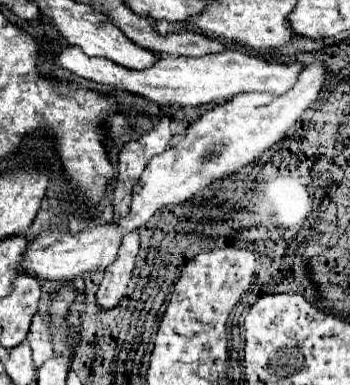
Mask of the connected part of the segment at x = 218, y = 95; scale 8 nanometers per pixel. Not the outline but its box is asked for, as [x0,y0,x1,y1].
[57,47,305,107]

